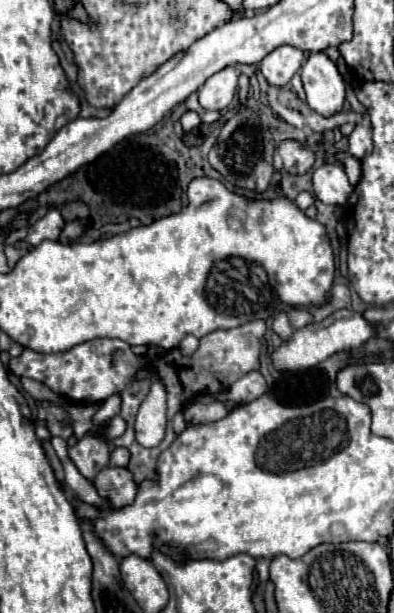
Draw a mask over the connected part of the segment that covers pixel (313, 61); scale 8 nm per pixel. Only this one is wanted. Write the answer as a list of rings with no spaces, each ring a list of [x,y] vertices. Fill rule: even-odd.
[[[311,53],[301,65],[301,81],[307,93],[307,103],[321,115],[333,115],[343,107],[345,81],[337,65],[323,53]]]

